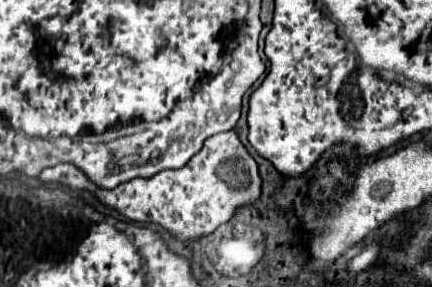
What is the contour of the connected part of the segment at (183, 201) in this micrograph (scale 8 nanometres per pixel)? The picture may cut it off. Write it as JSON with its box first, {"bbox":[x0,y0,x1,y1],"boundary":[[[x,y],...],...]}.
{"bbox":[39,131,261,241],"boundary":[[[225,131],[225,135],[213,135],[213,139],[207,139],[205,147],[201,147],[201,151],[181,169],[161,171],[161,175],[153,175],[153,179],[133,179],[111,191],[99,189],[69,163],[45,169],[39,175],[39,181],[43,185],[61,183],[69,189],[85,189],[93,193],[97,201],[119,211],[129,221],[155,223],[179,241],[199,239],[213,233],[221,223],[229,221],[239,207],[253,205],[261,197],[257,163],[247,153],[235,131]]]}

